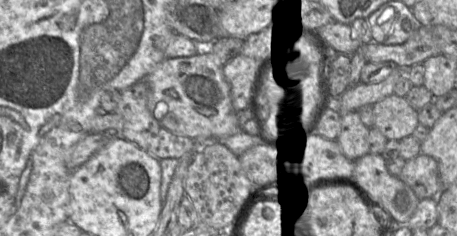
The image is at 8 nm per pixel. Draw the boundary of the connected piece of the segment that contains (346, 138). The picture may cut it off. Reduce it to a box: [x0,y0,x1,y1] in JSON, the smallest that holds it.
[337,111,369,160]

